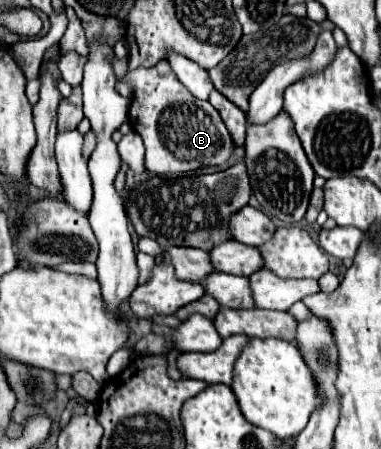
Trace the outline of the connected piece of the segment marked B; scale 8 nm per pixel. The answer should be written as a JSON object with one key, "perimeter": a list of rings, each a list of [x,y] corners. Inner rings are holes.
{"perimeter":[[[169,62],[127,70],[125,82],[133,84],[133,116],[129,116],[129,124],[145,142],[145,170],[149,174],[189,172],[201,166],[219,166],[229,160],[235,144],[219,112],[207,100],[199,100],[185,90]]]}

